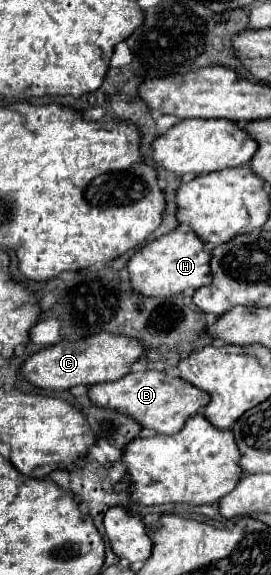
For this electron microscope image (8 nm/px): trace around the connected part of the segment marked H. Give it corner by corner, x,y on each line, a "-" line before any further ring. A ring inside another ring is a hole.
172,231
148,241
126,263
132,289
144,297
170,297
184,289
198,289
210,285
210,247
206,247
192,231

